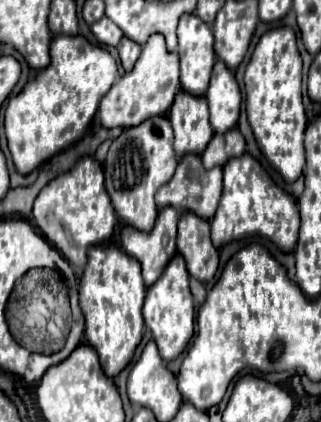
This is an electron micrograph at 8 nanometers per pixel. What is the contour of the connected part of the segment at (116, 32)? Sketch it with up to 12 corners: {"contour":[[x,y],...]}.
{"contour":[[106,16],[92,24],[96,40],[118,46],[122,30]]}

